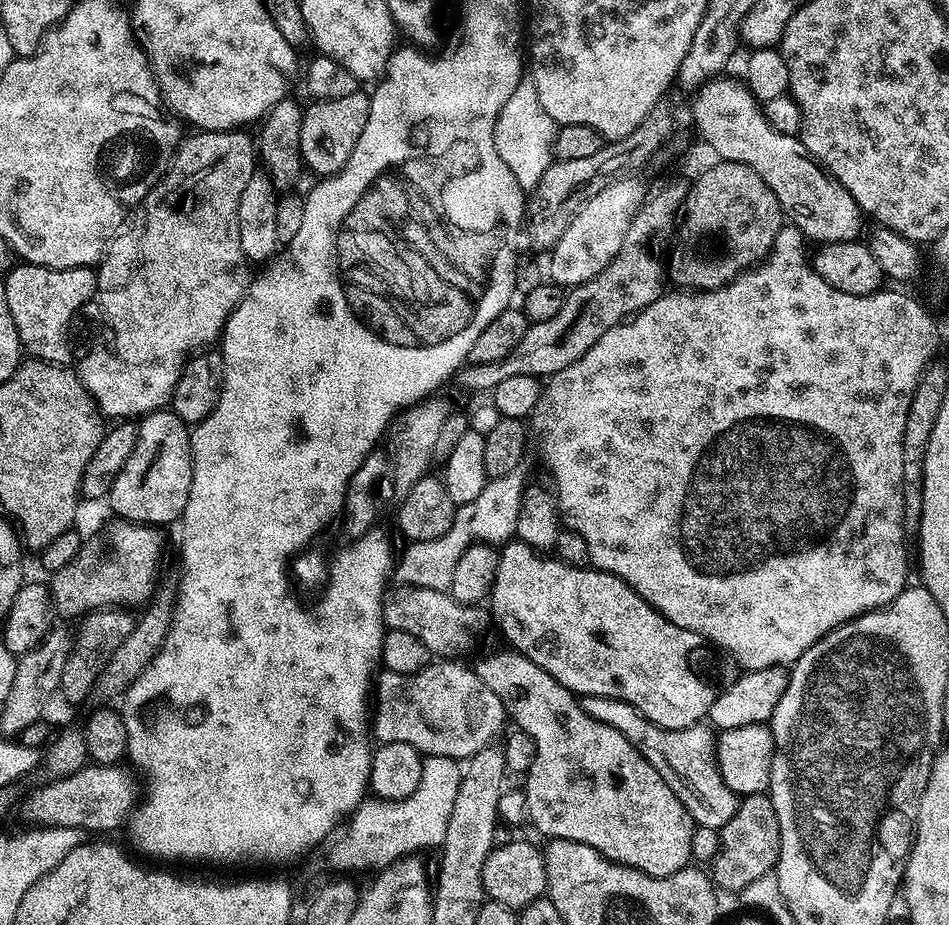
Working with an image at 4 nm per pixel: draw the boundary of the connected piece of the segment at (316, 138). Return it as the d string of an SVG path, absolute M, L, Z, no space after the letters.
M359 90L354 94L345 96L333 96L331 99L317 99L314 104L304 108L304 121L302 122L302 142L300 143L300 155L303 163L312 172L317 172L317 177L327 178L339 173L345 162L350 158L354 146L358 146L358 138L362 138L362 130L368 121L370 110L370 96L367 91Z

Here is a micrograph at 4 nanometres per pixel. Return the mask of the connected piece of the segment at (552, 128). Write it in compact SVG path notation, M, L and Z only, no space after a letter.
M521 79L514 94L510 94L504 103L494 126L494 146L498 150L498 158L510 166L510 174L518 178L520 188L535 190L547 168L553 164L552 144L556 140L557 127L556 120L542 110L542 102L538 102L532 79Z

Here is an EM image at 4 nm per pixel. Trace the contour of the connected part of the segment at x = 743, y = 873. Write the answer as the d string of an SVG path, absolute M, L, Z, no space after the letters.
M767 793L743 797L734 817L720 830L720 845L710 862L712 883L721 893L739 894L750 882L769 875L780 857L781 832L777 811Z

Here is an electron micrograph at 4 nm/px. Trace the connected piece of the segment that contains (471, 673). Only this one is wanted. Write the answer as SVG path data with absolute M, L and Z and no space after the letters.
M444 658L439 662L427 664L414 674L381 671L374 680L376 721L371 721L371 735L375 739L377 736L380 744L409 744L425 757L445 756L457 762L477 757L484 748L489 747L493 743L491 740L503 730L504 720L506 724L504 704L498 694L494 694L494 690L490 690L490 686L482 682L476 671L469 665L467 668L466 665L455 664L454 661L452 658Z

